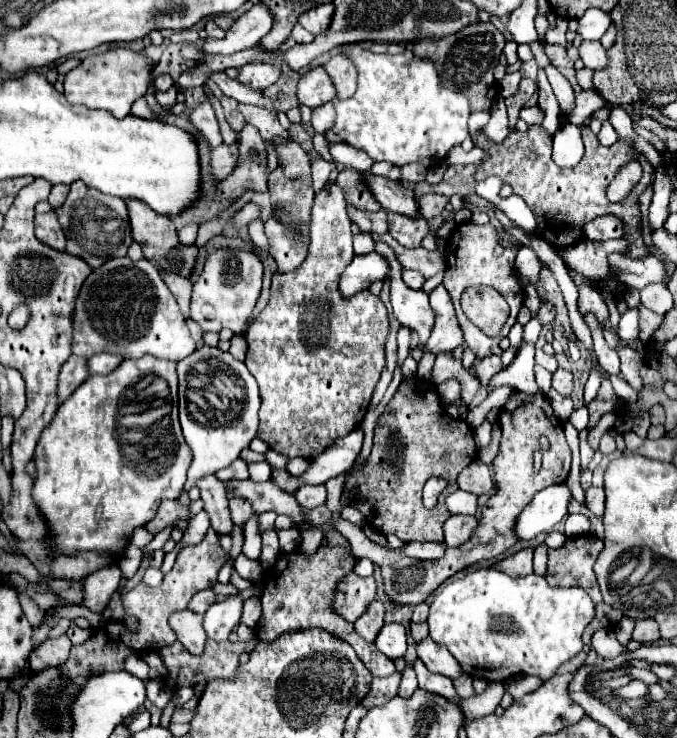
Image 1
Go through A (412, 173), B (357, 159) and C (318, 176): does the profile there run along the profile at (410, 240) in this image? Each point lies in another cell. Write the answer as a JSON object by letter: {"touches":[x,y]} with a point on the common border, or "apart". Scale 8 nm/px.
{"A":"apart","B":"apart","C":"apart"}

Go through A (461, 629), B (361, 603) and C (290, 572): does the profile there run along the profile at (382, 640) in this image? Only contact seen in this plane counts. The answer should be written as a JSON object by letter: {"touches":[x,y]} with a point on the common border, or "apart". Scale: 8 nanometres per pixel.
{"A":"apart","B":"apart","C":{"touches":[382,652]}}

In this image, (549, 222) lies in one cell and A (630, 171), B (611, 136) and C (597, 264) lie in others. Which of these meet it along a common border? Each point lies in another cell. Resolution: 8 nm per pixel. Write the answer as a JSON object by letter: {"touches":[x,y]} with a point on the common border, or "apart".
{"A":{"touches":[614,176]},"B":{"touches":[605,145]},"C":{"touches":[567,246]}}

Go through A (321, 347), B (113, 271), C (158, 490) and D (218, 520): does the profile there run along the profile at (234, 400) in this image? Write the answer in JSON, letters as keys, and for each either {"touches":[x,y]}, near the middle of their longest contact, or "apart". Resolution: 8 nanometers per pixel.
{"A":{"touches":[248,370]},"B":{"touches":[188,356]},"C":{"touches":[190,451]},"D":{"touches":[203,477]}}

